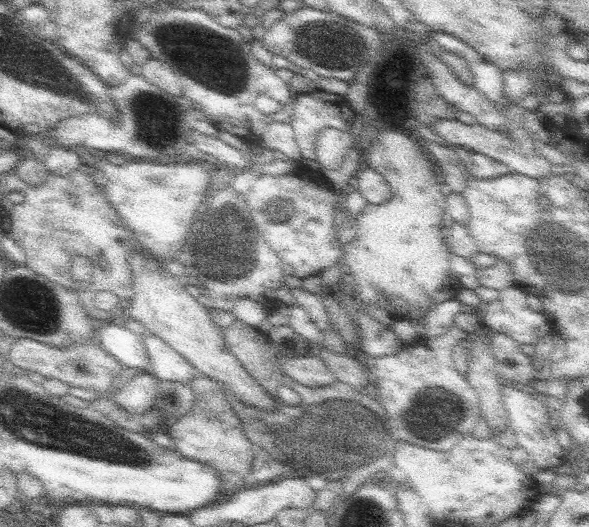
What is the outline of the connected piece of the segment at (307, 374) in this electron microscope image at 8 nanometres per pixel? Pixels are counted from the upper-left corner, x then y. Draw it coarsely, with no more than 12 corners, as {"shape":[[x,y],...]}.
{"shape":[[280,355],[278,365],[310,389],[338,381],[318,355]]}

